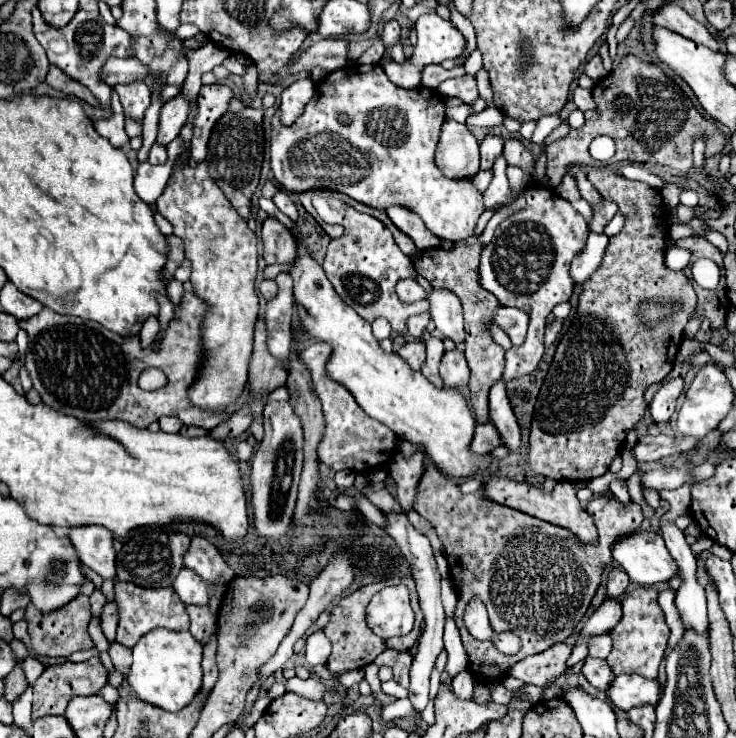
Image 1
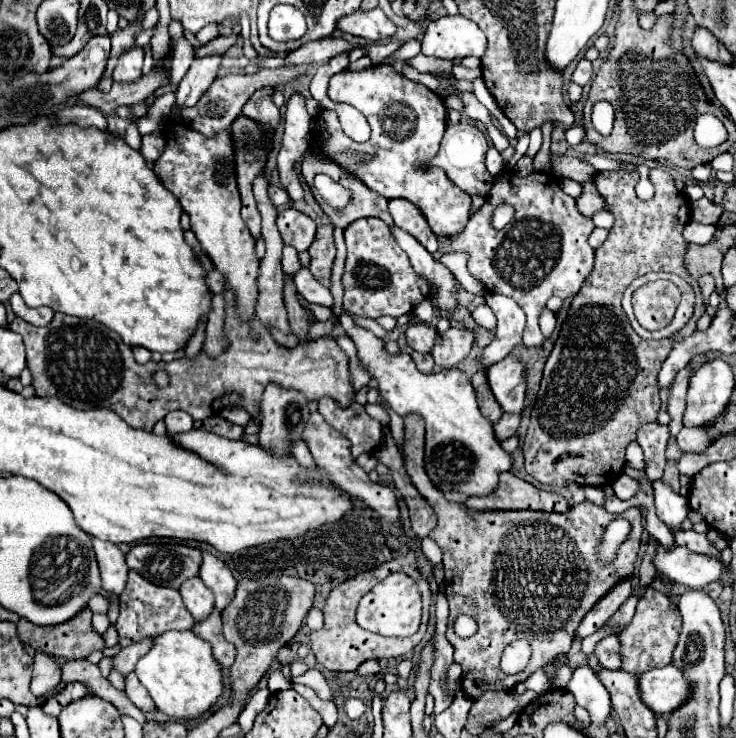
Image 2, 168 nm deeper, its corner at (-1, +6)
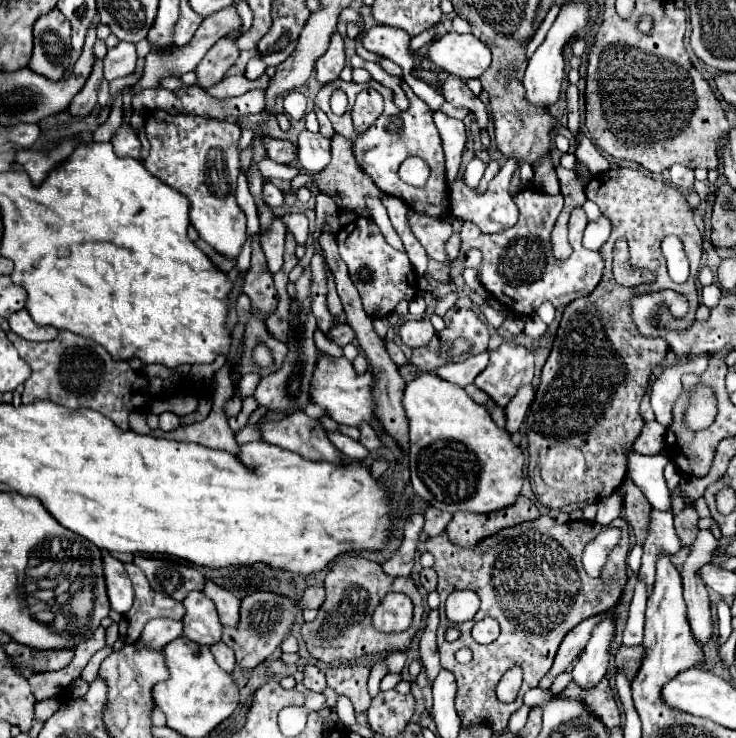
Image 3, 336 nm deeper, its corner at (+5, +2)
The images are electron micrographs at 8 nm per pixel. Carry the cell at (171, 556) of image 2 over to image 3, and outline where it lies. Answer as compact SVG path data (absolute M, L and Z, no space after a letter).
M136 555L134 565L144 571L154 591L162 591L176 601L182 601L194 589L200 591L204 585L204 575L196 567L186 567L178 561Z

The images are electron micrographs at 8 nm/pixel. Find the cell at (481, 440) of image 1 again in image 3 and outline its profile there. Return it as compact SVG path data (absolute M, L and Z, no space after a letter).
M524 385L516 397L506 405L506 431L512 435L520 429L522 421L524 421L524 415L526 415L526 409L530 405L530 401L534 399L534 391L532 391L532 385Z

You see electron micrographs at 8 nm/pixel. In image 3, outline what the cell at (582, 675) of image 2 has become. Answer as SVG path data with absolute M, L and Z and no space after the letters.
M614 617L602 621L594 627L592 637L582 651L580 659L572 667L574 683L582 689L592 689L600 683L606 673L608 659L610 659L610 639L614 635Z

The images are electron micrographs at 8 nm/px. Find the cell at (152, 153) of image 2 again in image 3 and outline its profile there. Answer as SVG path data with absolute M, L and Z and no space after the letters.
M122 125L120 131L112 137L112 145L114 145L114 151L118 151L118 155L142 159L140 139L138 139L136 133L134 133L130 127L126 127L126 125Z

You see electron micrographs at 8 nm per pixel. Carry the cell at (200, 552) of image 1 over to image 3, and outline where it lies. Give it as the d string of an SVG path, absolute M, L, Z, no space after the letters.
M206 579L204 583L204 595L208 595L216 609L218 609L218 617L220 617L220 623L222 625L230 625L234 627L238 623L238 609L240 609L240 599L236 599L230 591L218 587L214 581Z

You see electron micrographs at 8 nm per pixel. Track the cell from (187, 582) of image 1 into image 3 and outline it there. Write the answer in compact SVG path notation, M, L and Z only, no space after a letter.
M192 591L182 601L186 607L184 615L184 637L200 645L212 645L220 641L222 625L218 621L216 607L202 591Z

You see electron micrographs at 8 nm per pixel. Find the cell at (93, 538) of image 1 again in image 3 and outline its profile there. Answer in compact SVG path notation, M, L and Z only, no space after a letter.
M102 551L102 565L104 565L104 579L106 579L106 589L108 589L108 599L110 607L118 613L126 613L132 607L134 591L132 583L124 571L124 565L114 559L108 551Z

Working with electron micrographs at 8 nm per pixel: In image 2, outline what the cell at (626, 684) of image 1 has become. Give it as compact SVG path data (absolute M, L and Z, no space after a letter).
M674 665L646 671L644 675L640 675L638 685L642 699L658 715L668 715L676 711L692 695L692 683Z

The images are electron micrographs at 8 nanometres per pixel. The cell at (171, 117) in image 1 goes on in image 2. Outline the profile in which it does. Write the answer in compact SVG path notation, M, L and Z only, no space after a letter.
M206 55L202 59L196 59L186 73L186 77L180 81L176 91L176 105L180 107L192 107L200 99L200 95L212 85L212 81L218 77L222 55Z

